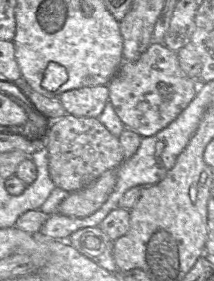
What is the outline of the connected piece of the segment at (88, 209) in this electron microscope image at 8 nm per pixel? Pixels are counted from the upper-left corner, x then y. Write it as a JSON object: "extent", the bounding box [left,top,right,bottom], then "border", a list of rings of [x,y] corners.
{"extent":[58,169,116,218],"border":[[[116,169],[107,170],[92,184],[72,192],[58,207],[58,213],[75,218],[92,215],[106,202],[116,185]]]}

